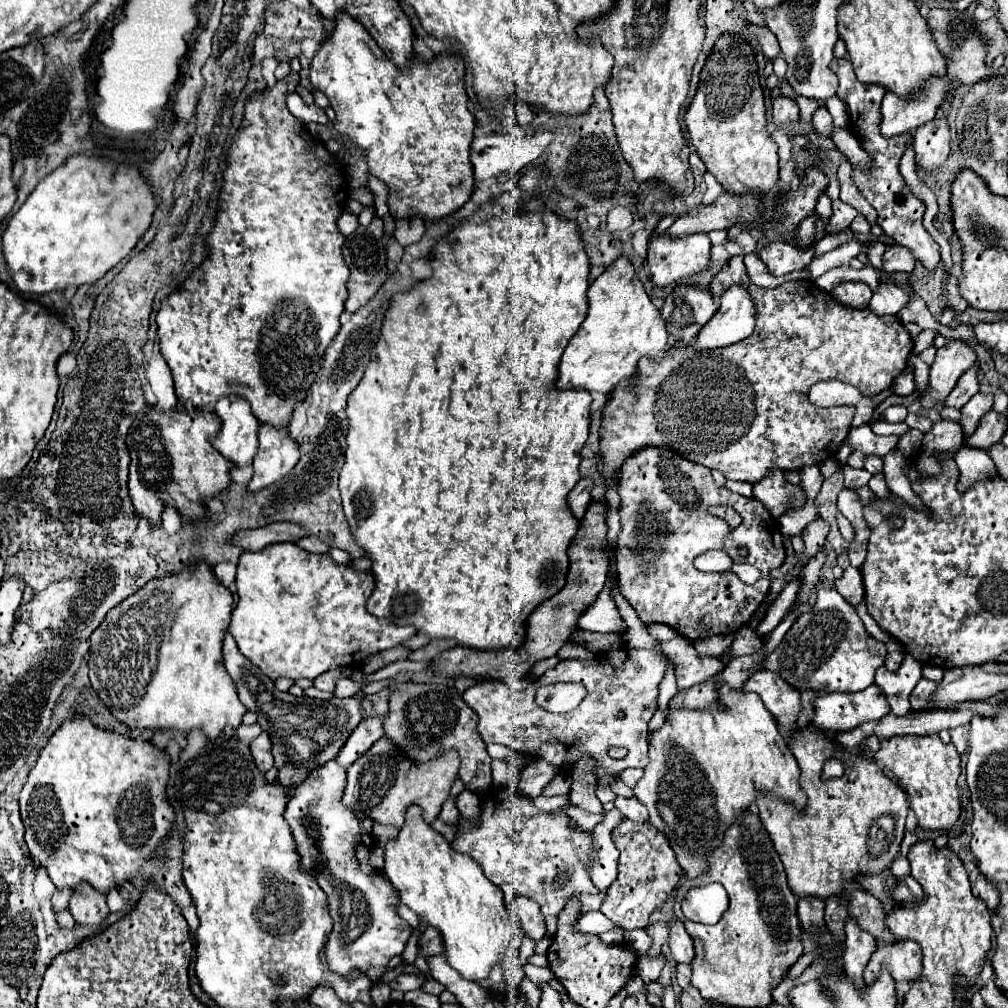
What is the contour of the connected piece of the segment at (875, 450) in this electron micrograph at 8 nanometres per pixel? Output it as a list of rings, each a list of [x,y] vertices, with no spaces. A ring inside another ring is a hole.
[[[869,424],[861,428],[851,428],[849,438],[845,440],[845,444],[853,449],[851,456],[847,458],[847,464],[861,470],[867,455],[883,457],[893,449],[895,442],[899,442],[897,436],[877,436],[871,432]]]

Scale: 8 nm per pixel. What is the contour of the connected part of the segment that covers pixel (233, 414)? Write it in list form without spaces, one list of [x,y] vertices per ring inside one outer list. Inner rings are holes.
[[[239,396],[221,398],[215,406],[221,420],[219,432],[211,438],[213,446],[237,466],[247,466],[257,454],[257,420],[249,410],[249,402]]]

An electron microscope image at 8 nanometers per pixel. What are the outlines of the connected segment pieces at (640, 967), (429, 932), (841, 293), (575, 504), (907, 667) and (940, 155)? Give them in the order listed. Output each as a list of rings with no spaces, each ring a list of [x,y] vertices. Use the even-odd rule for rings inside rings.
[[[661,954],[656,958],[650,958],[643,955],[639,958],[637,962],[637,974],[643,978],[643,984],[651,984],[655,982],[659,976],[661,976],[661,971],[664,968],[667,960]]]
[[[427,926],[425,932],[419,938],[419,950],[425,958],[431,958],[435,954],[443,954],[443,940],[439,932],[433,926]]]
[[[839,282],[833,288],[833,298],[849,308],[867,308],[871,300],[871,290],[863,282]]]
[[[581,478],[577,486],[569,494],[569,508],[577,518],[583,518],[589,502],[591,502],[591,490],[593,490],[593,478]]]
[[[905,654],[903,666],[897,672],[889,672],[887,668],[877,668],[875,684],[883,690],[891,712],[897,716],[905,716],[909,712],[909,694],[921,678],[921,662],[913,656]]]
[[[931,120],[915,132],[915,164],[927,174],[933,174],[949,156],[949,126],[947,120]]]

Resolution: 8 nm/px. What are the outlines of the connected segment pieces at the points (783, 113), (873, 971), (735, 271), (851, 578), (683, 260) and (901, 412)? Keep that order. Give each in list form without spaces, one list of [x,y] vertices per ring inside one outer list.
[[[779,96],[775,102],[773,102],[773,122],[777,126],[789,126],[789,124],[795,124],[799,120],[799,106],[795,100],[791,98],[785,98],[785,96]]]
[[[911,940],[893,944],[877,942],[877,950],[863,972],[865,982],[871,986],[881,970],[889,970],[895,982],[913,984],[921,976],[921,948]]]
[[[733,256],[723,270],[711,280],[709,284],[709,292],[713,294],[713,298],[719,298],[725,290],[729,290],[733,284],[743,284],[749,286],[749,276],[743,264],[743,256]]]
[[[853,566],[845,568],[845,574],[841,580],[837,580],[837,590],[847,598],[849,604],[857,606],[863,598],[863,582],[861,582],[861,572]]]
[[[665,234],[661,236],[653,236],[649,238],[649,256],[647,256],[647,264],[651,270],[651,282],[657,288],[667,288],[667,286],[675,286],[681,280],[695,276],[703,270],[709,268],[711,264],[711,240],[705,234],[695,234],[695,236],[685,236],[685,238],[665,238]]]
[[[892,405],[884,411],[885,419],[897,418],[897,423],[903,422],[908,415],[908,410],[902,405]]]

